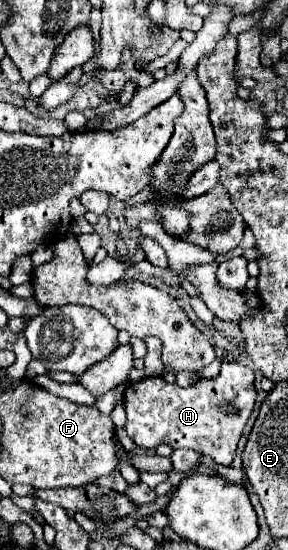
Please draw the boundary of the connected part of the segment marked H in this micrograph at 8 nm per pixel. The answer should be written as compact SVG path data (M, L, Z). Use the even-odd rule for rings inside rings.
M223 361L221 363L221 371L217 377L213 379L199 379L195 385L181 389L175 383L167 383L161 375L155 377L145 377L139 383L129 383L123 403L127 409L127 425L125 431L127 435L133 439L133 443L141 449L155 449L159 445L169 445L169 447L185 447L185 449L193 449L199 451L207 457L211 457L215 463L219 465L231 465L233 457L235 457L235 449L237 443L241 439L243 427L255 407L255 399L257 399L257 391L253 385L255 377L253 371L245 365L241 365L239 361Z

